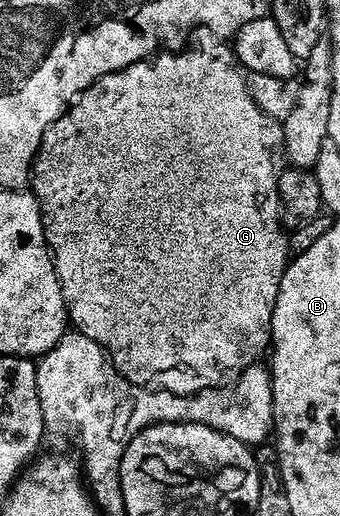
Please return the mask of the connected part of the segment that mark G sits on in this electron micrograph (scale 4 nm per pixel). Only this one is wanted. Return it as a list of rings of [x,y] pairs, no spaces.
[[[214,43],[214,44],[218,44],[218,45],[206,45],[206,46],[204,46],[204,47],[203,47],[203,49],[186,49],[186,50],[184,50],[184,51],[183,51],[183,53],[162,53],[162,52],[166,52],[166,51],[158,51],[158,52],[155,52],[155,53],[154,53],[154,54],[153,54],[153,56],[151,56],[151,57],[150,57],[150,58],[149,58],[149,59],[143,59],[143,60],[140,60],[140,61],[134,61],[134,62],[133,62],[133,63],[132,63],[132,64],[130,64],[130,65],[128,65],[128,66],[126,66],[126,67],[124,67],[124,68],[123,68],[123,69],[118,69],[118,70],[117,70],[117,71],[116,71],[116,72],[115,72],[115,73],[106,73],[106,74],[105,74],[105,75],[103,75],[103,77],[96,77],[96,78],[95,78],[95,79],[94,79],[94,82],[93,82],[93,83],[92,83],[92,84],[91,84],[91,85],[88,85],[88,86],[86,86],[86,88],[85,88],[85,89],[83,89],[83,90],[82,90],[82,92],[81,92],[81,93],[79,93],[79,94],[78,94],[78,96],[77,96],[77,97],[75,97],[75,98],[74,98],[74,100],[73,100],[73,101],[71,101],[71,102],[70,102],[70,104],[69,104],[69,105],[67,105],[67,107],[66,107],[66,110],[65,110],[65,111],[63,111],[63,112],[62,112],[62,114],[60,114],[60,115],[59,115],[59,117],[57,117],[57,118],[56,118],[56,119],[55,119],[55,121],[54,121],[54,122],[53,122],[53,123],[51,123],[51,125],[50,125],[50,126],[48,126],[48,128],[46,128],[46,130],[45,130],[45,131],[44,131],[44,135],[43,135],[43,136],[42,136],[42,142],[40,142],[40,144],[39,144],[39,145],[38,145],[38,154],[36,154],[36,156],[35,156],[35,157],[34,157],[34,160],[33,160],[33,162],[32,162],[32,168],[31,168],[31,170],[30,170],[30,179],[29,179],[29,182],[28,182],[28,185],[29,185],[29,188],[30,188],[30,189],[31,189],[31,190],[32,190],[32,192],[33,192],[33,195],[34,195],[34,198],[35,198],[35,199],[37,199],[37,201],[38,201],[38,206],[39,206],[39,207],[40,207],[40,211],[41,211],[41,212],[42,212],[42,229],[43,229],[43,230],[44,230],[44,231],[45,231],[45,232],[46,232],[46,244],[47,244],[47,246],[48,246],[48,248],[49,248],[49,250],[50,250],[50,252],[51,252],[51,254],[52,254],[52,256],[53,256],[53,258],[54,258],[54,272],[55,272],[55,273],[57,273],[57,275],[58,275],[58,282],[59,282],[59,283],[60,283],[60,287],[61,287],[61,288],[62,288],[62,294],[63,294],[63,295],[64,295],[64,303],[65,303],[65,304],[66,304],[66,315],[67,315],[67,318],[68,318],[68,321],[69,321],[69,324],[70,324],[70,325],[71,325],[71,326],[73,326],[73,328],[74,328],[74,329],[75,329],[75,330],[77,330],[77,332],[80,332],[80,333],[83,333],[83,334],[84,334],[84,335],[88,335],[88,339],[92,339],[92,340],[93,340],[93,341],[95,341],[95,343],[96,343],[96,344],[97,344],[97,345],[101,345],[101,346],[102,346],[102,348],[103,348],[103,349],[105,349],[105,350],[106,350],[106,352],[107,352],[107,354],[108,354],[108,356],[109,356],[109,359],[110,359],[110,362],[111,362],[111,363],[112,363],[112,364],[113,364],[113,365],[114,365],[114,368],[115,368],[115,369],[117,369],[117,371],[118,371],[118,374],[120,374],[120,375],[121,375],[121,377],[123,377],[123,378],[124,378],[124,379],[128,379],[128,380],[129,380],[129,381],[131,381],[131,383],[133,383],[133,384],[134,384],[134,385],[141,385],[141,386],[143,386],[143,387],[145,387],[145,388],[148,388],[148,389],[163,389],[163,390],[164,390],[164,391],[172,391],[172,392],[173,392],[173,393],[188,393],[188,394],[191,394],[191,393],[199,393],[199,392],[200,392],[200,391],[204,391],[204,390],[205,390],[205,389],[217,389],[217,388],[218,388],[218,386],[219,386],[219,385],[224,385],[224,384],[227,384],[227,383],[229,383],[229,382],[231,382],[231,381],[233,381],[233,380],[234,380],[234,378],[235,378],[235,377],[237,377],[237,376],[238,376],[238,374],[239,374],[239,373],[241,373],[241,372],[242,372],[242,370],[244,370],[244,369],[246,369],[246,368],[248,368],[248,366],[250,366],[250,365],[253,365],[253,364],[255,364],[255,362],[257,362],[257,361],[258,361],[258,360],[259,360],[259,358],[261,358],[261,357],[258,357],[258,356],[260,356],[260,355],[261,355],[261,353],[262,353],[262,356],[263,356],[263,354],[265,354],[265,353],[266,353],[266,352],[267,352],[267,349],[268,349],[268,346],[269,346],[269,343],[270,343],[270,324],[271,324],[271,323],[272,323],[272,311],[273,311],[273,310],[274,310],[274,308],[275,308],[275,307],[276,307],[276,295],[277,295],[277,294],[278,294],[278,292],[279,292],[279,291],[280,291],[280,279],[281,279],[281,278],[282,278],[282,276],[283,276],[283,275],[284,275],[284,271],[285,271],[285,270],[286,270],[286,267],[287,267],[287,264],[288,264],[288,262],[289,262],[289,261],[290,261],[290,260],[291,260],[291,257],[292,257],[292,250],[291,250],[291,248],[290,248],[290,242],[289,242],[289,240],[288,240],[288,233],[287,233],[287,230],[286,230],[286,229],[285,229],[285,228],[284,228],[284,226],[283,226],[283,224],[282,224],[282,222],[281,222],[281,220],[280,220],[280,206],[279,206],[279,204],[278,204],[278,174],[277,174],[277,172],[276,172],[276,164],[275,164],[275,165],[274,165],[274,145],[275,145],[275,149],[276,149],[276,146],[277,146],[277,145],[278,145],[278,144],[279,144],[279,141],[280,141],[280,138],[281,138],[281,135],[282,135],[282,127],[281,127],[281,124],[278,124],[278,123],[276,123],[276,121],[275,121],[275,118],[272,118],[272,117],[269,117],[269,116],[268,116],[268,114],[266,114],[266,113],[265,113],[265,112],[264,112],[264,111],[260,111],[260,107],[256,107],[256,103],[255,103],[255,102],[254,102],[254,100],[253,100],[253,99],[252,99],[252,95],[248,95],[248,87],[247,87],[247,86],[246,86],[246,79],[245,79],[245,76],[244,76],[244,73],[243,73],[243,70],[242,70],[242,69],[241,69],[241,68],[240,68],[240,66],[239,66],[239,64],[238,64],[238,59],[237,59],[237,57],[235,57],[235,56],[234,56],[234,51],[233,51],[233,48],[231,48],[231,46],[230,46],[230,45],[229,45],[229,44],[226,44],[226,43]]]

